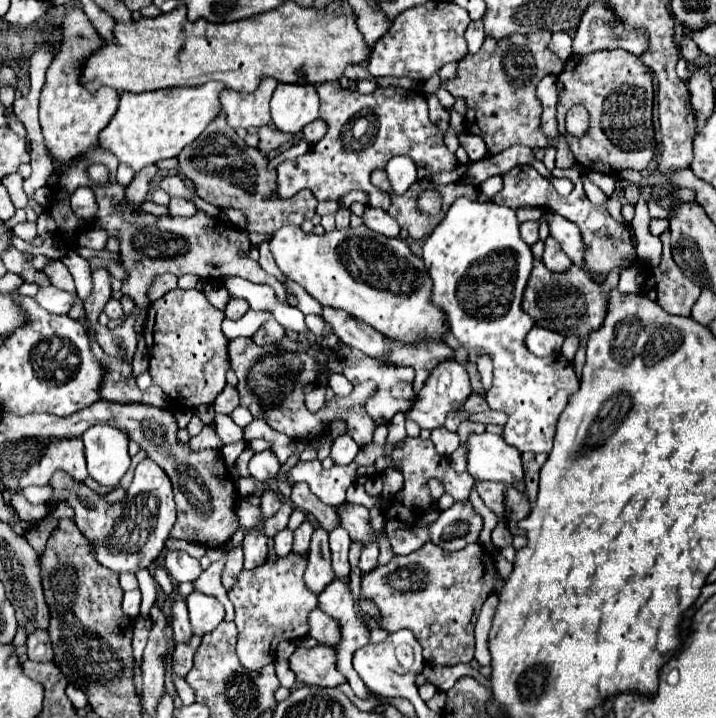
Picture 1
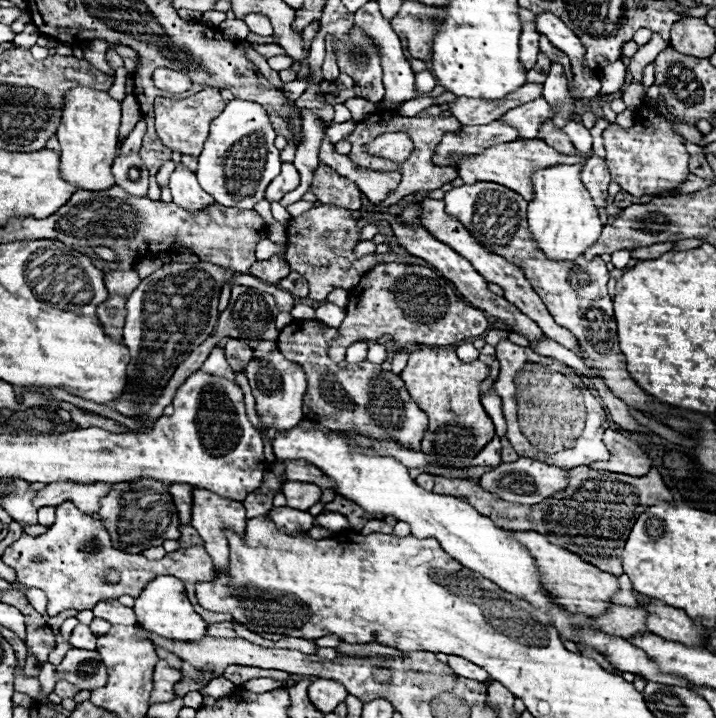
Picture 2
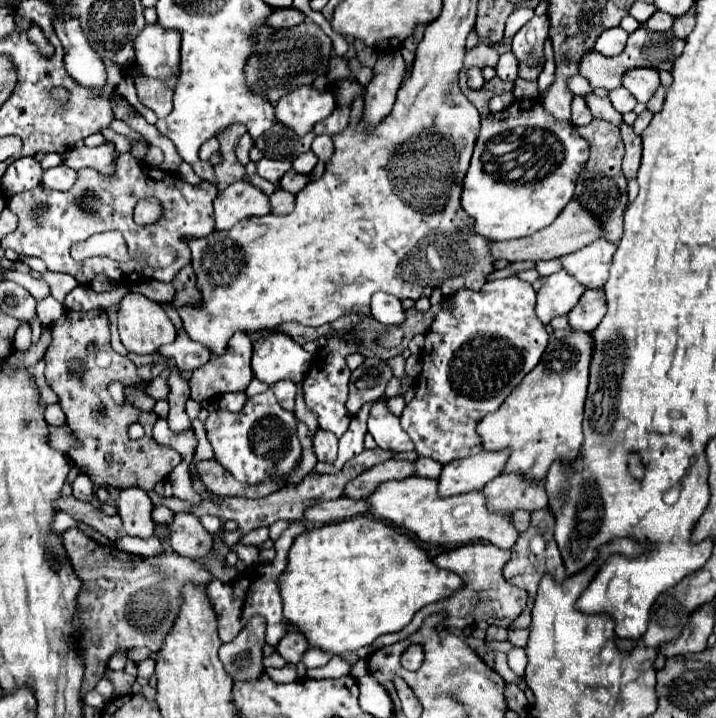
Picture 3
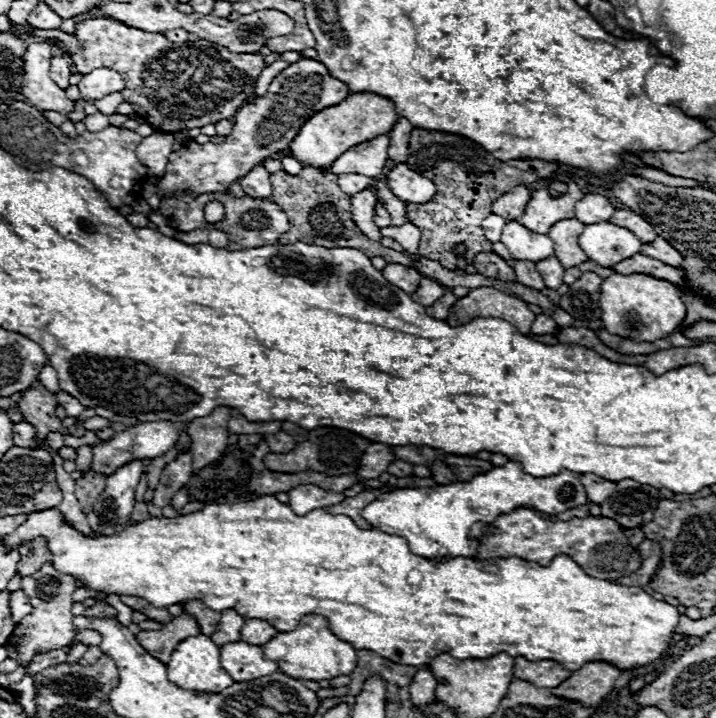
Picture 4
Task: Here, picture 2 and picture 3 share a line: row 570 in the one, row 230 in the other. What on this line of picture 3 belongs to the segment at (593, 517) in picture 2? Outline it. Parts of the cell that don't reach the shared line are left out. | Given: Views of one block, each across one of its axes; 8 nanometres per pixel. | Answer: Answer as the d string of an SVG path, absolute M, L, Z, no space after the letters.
M592 120L588 126L576 128L578 134L590 142L590 158L584 166L584 172L578 176L574 198L582 202L590 212L594 212L604 224L604 238L608 242L618 244L622 238L622 214L626 210L626 178L622 174L622 158L624 144L620 136L620 128L606 120Z

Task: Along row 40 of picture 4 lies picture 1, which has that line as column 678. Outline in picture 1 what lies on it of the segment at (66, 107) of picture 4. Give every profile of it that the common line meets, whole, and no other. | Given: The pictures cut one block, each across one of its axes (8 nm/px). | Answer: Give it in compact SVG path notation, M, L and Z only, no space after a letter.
M682 36L678 48L680 48L682 58L688 60L688 62L694 62L694 60L700 56L700 48L694 44L694 40L692 40L690 36Z

